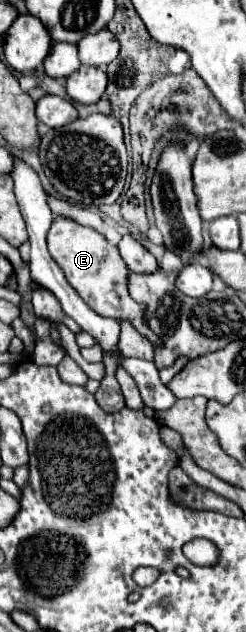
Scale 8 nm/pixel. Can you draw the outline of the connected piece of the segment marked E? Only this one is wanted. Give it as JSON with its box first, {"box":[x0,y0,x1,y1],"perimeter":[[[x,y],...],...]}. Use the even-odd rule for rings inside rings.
{"box":[48,217,162,347],"perimeter":[[[56,217],[48,231],[48,251],[52,259],[64,271],[68,283],[76,289],[76,293],[84,299],[84,303],[102,317],[110,317],[116,321],[130,321],[136,331],[146,337],[154,347],[160,347],[162,341],[146,323],[146,305],[134,301],[128,295],[128,267],[122,261],[118,247],[106,241],[98,231],[84,227],[68,217]]]}

